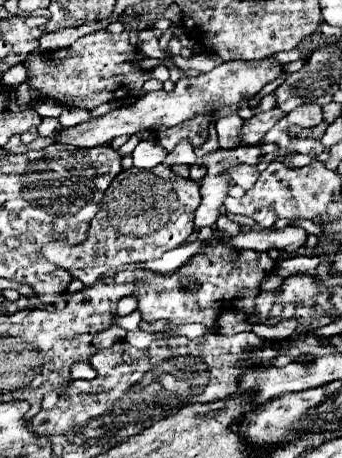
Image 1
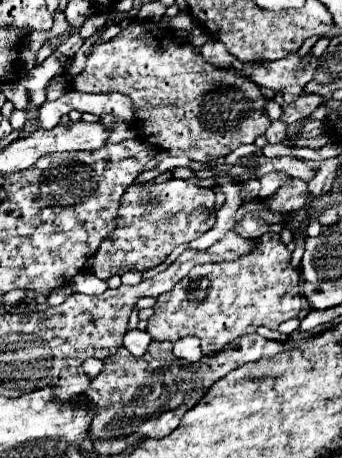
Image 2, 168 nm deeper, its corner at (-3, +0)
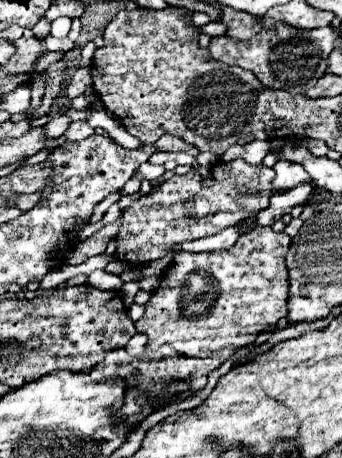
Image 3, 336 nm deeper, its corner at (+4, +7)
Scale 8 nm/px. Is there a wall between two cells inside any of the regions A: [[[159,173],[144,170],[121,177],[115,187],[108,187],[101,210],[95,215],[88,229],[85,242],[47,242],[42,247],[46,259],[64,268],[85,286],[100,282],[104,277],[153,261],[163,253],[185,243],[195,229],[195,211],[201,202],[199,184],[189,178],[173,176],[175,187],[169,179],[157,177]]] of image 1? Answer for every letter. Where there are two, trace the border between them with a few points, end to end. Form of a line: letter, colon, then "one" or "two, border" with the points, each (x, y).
A: one

